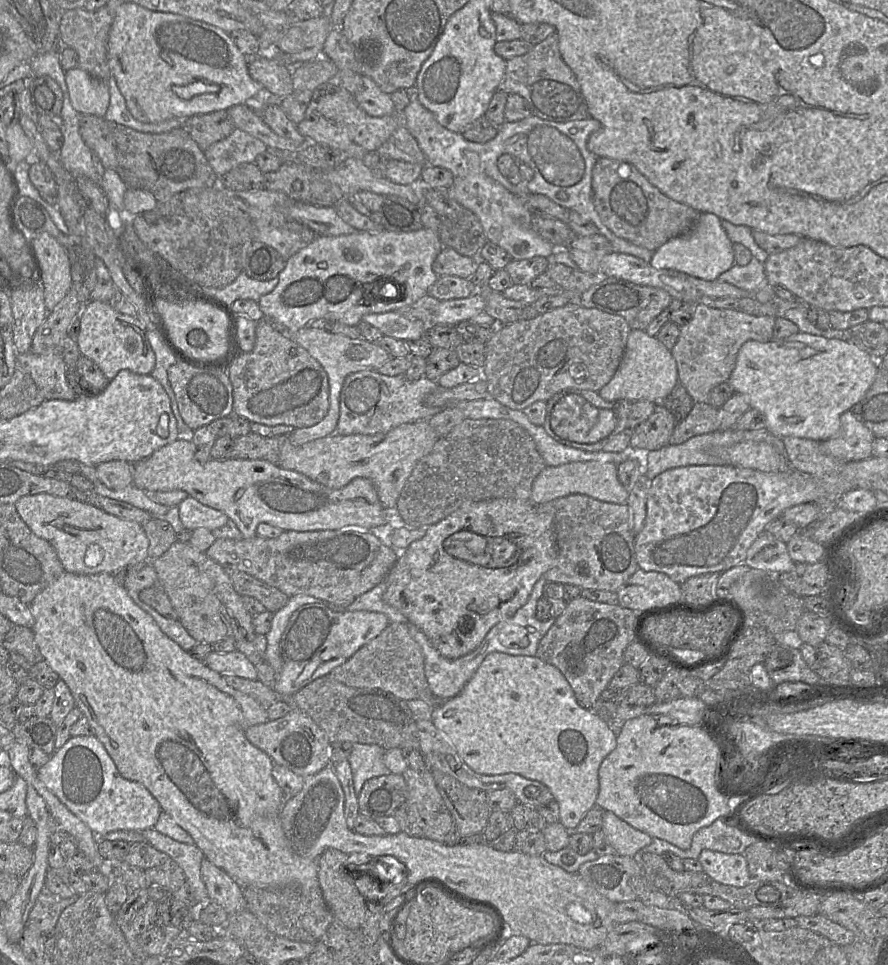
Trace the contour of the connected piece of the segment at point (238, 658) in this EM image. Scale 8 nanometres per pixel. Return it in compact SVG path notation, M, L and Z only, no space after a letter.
M238 650L230 653L216 653L212 651L203 662L210 669L221 675L229 674L250 680L258 679L255 666Z

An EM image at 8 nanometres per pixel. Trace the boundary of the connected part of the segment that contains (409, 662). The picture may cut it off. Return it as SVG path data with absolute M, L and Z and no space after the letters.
M391 622L374 639L355 652L343 664L328 674L336 681L350 687L379 689L401 700L420 699L432 707L444 701L438 699L429 688L424 673L424 656L418 643L411 637L410 624Z

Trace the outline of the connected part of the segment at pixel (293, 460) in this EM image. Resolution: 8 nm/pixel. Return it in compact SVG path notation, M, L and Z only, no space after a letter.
M428 420L404 423L388 432L374 435L334 433L301 446L294 446L290 435L287 435L282 445L279 465L331 489L342 488L357 477L369 479L382 506L393 509L415 465L432 451L439 438Z

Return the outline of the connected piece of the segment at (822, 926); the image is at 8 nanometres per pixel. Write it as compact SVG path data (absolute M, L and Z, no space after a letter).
M819 913L812 916L797 916L795 920L797 926L820 934L842 947L850 946L856 939L855 934L851 930Z

